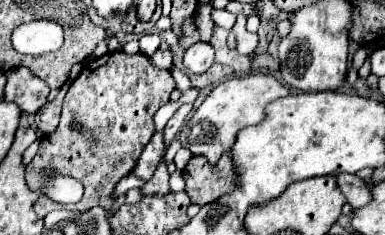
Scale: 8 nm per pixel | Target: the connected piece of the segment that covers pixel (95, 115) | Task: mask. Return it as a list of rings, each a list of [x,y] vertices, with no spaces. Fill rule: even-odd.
[[[108,51],[98,59],[86,61],[66,93],[58,129],[42,137],[38,155],[26,167],[26,181],[32,191],[40,191],[50,183],[50,175],[44,171],[54,171],[78,179],[84,185],[84,197],[78,203],[64,205],[42,195],[34,205],[34,213],[42,219],[52,209],[88,211],[96,205],[110,209],[114,203],[110,197],[116,183],[134,169],[144,145],[154,135],[152,117],[164,103],[168,103],[174,89],[176,83],[170,71],[156,69],[142,53],[128,55],[124,51]],[[72,115],[80,117],[82,131],[70,129]]]

